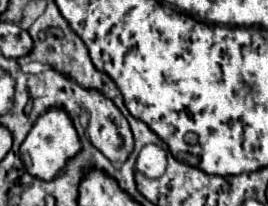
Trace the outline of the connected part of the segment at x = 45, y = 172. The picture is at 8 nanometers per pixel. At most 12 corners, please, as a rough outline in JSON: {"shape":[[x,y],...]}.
{"shape":[[64,110],[36,120],[20,146],[28,174],[58,178],[82,144]]}

